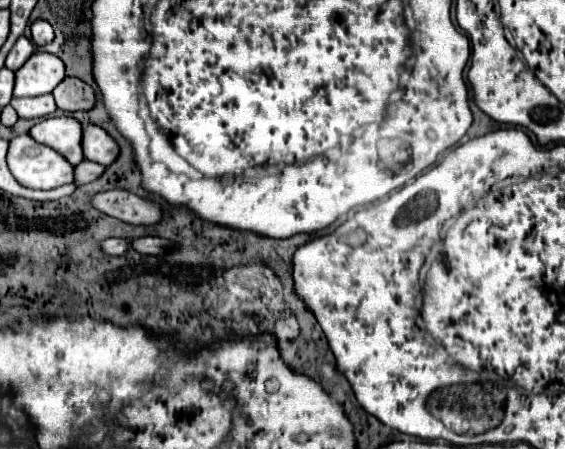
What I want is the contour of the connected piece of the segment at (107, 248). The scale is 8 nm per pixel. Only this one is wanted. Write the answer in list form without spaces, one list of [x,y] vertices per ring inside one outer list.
[[[108,238],[108,240],[104,240],[102,248],[104,248],[104,252],[108,252],[108,254],[120,256],[120,254],[126,254],[128,250],[132,250],[130,244],[132,244],[130,238]]]

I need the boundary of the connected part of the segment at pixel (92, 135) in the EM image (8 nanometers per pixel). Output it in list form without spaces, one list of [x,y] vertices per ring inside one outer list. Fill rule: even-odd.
[[[88,124],[84,126],[84,156],[98,164],[112,164],[120,156],[120,148],[116,140],[100,126]]]

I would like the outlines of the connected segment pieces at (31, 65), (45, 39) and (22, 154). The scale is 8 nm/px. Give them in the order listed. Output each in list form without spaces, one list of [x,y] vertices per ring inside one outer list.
[[[34,52],[24,68],[16,70],[14,96],[28,98],[52,92],[64,80],[64,62],[48,52]]]
[[[34,20],[32,26],[30,26],[30,32],[32,32],[32,40],[38,46],[44,46],[44,44],[54,40],[54,30],[46,20]]]
[[[28,134],[10,140],[8,168],[26,188],[52,190],[74,182],[74,166],[60,152],[32,140]]]

